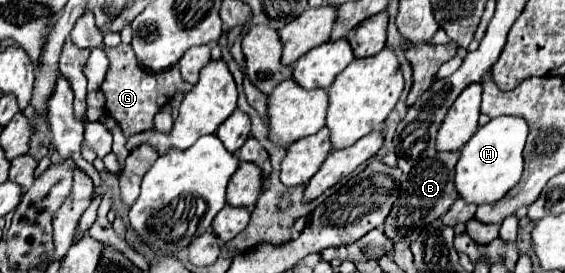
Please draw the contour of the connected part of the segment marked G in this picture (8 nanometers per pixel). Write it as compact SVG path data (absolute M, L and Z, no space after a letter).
M120 43L116 47L104 47L104 51L110 59L110 67L108 67L106 79L102 83L102 91L106 95L106 111L120 123L126 137L132 137L136 133L150 129L154 115L174 95L186 93L192 89L192 85L180 77L178 67L170 67L166 71L160 71L160 73L144 71L136 61L132 45L128 45L128 43Z

